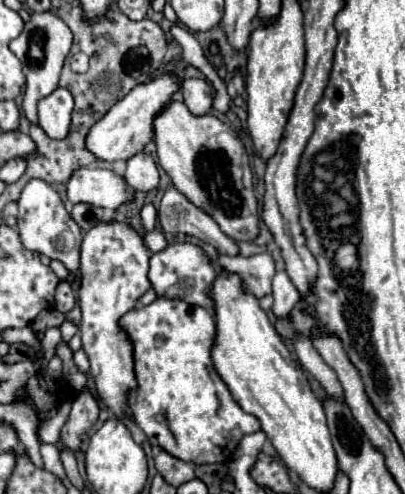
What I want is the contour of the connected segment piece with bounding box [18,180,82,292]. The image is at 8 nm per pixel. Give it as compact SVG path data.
M30 180L22 190L22 196L18 200L18 210L20 210L18 212L18 232L20 232L24 248L30 250L30 252L44 254L50 260L60 260L66 266L66 270L70 274L74 274L72 290L78 292L80 290L80 244L82 244L82 232L80 232L78 224L66 212L58 192L50 184L42 182L42 180Z

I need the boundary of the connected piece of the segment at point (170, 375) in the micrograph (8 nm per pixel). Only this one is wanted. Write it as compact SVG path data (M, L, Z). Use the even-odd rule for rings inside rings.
M156 298L152 304L144 308L134 308L120 318L120 328L126 332L128 340L134 346L134 374L138 386L128 394L128 408L136 420L136 424L144 430L152 446L166 450L168 454L194 464L216 464L226 462L236 450L238 442L246 434L254 434L260 430L260 422L244 412L238 402L232 398L230 390L216 374L210 358L210 350L214 344L214 316L202 306L190 306L182 300L166 300Z

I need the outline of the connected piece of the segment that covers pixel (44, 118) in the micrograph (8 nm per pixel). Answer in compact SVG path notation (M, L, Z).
M56 88L54 94L42 98L38 104L40 128L54 140L62 140L70 134L70 118L72 118L74 100L68 90Z

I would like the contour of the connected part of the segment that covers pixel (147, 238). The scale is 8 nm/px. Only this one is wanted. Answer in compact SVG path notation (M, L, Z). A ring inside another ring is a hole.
M154 228L154 230L150 230L150 232L144 232L142 234L142 240L144 240L144 244L146 244L146 248L150 250L150 252L158 252L158 250L164 250L166 248L166 238L164 238L164 234L158 230L158 228Z

